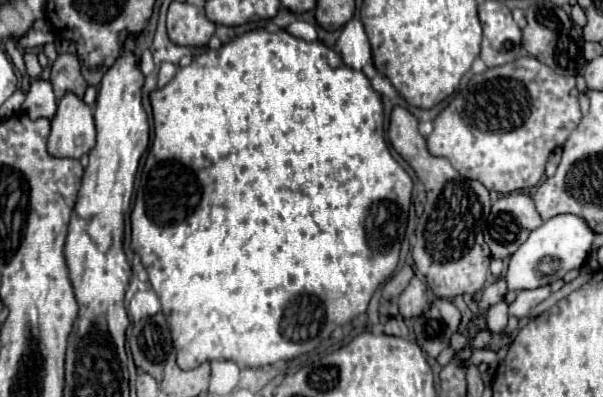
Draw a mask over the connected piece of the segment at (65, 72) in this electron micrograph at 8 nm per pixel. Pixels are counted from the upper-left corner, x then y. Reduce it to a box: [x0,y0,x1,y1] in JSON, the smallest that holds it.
[51,55,87,99]

